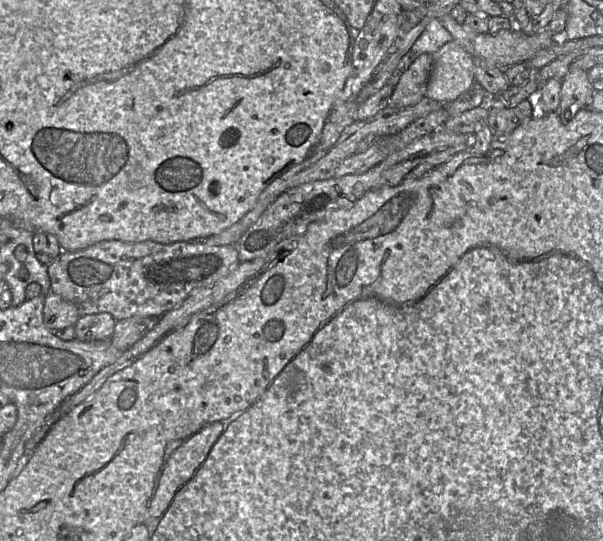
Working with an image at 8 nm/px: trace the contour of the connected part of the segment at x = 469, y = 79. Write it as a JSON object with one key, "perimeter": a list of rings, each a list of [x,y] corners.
{"perimeter":[[[451,41],[433,55],[425,97],[447,105],[468,92],[475,82],[474,58]]]}

